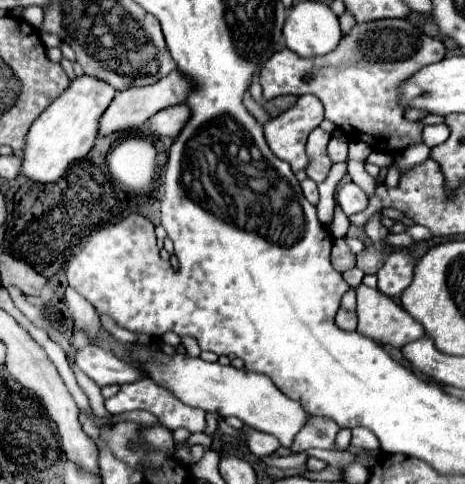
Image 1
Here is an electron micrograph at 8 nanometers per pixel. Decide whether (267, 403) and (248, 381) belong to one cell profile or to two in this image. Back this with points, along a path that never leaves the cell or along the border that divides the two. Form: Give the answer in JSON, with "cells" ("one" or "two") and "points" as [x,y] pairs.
{"cells":"one","points":[[254,396]]}

